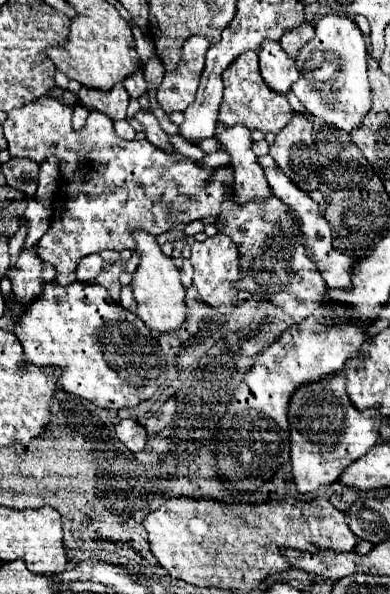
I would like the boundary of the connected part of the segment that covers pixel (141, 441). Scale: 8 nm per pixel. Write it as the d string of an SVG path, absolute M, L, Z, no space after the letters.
M121 419L115 427L115 433L117 433L117 439L135 453L143 451L147 443L147 431L133 419Z

